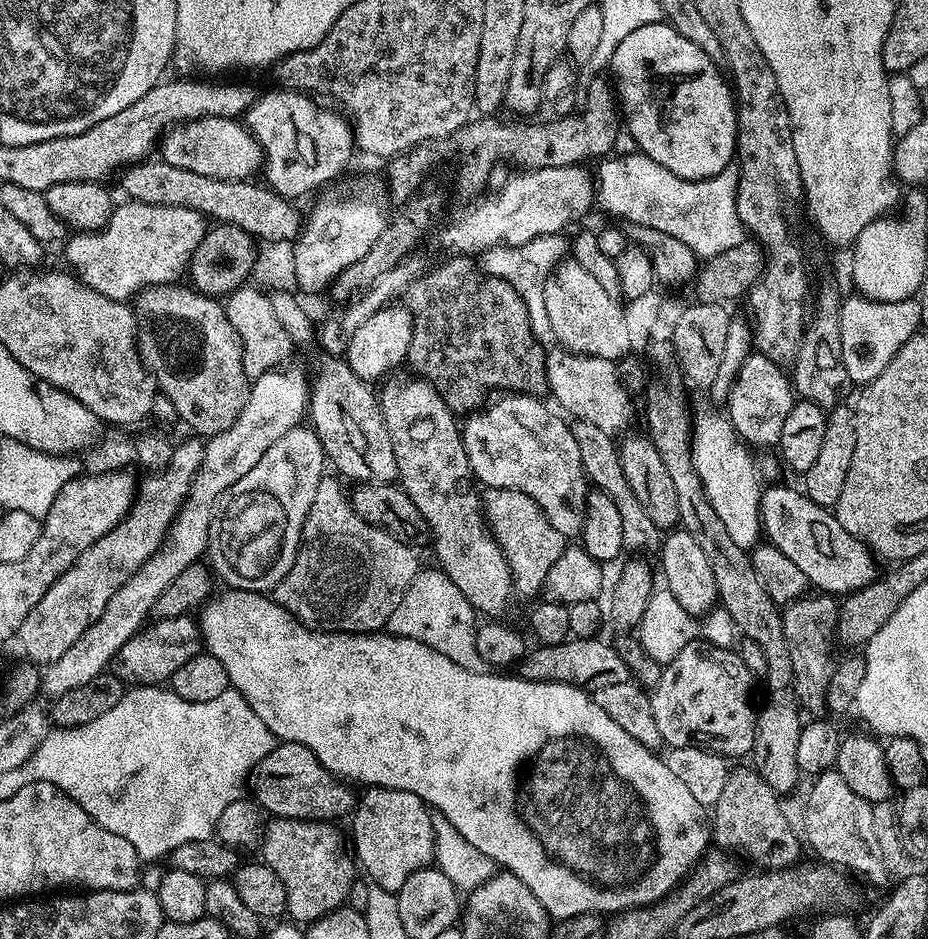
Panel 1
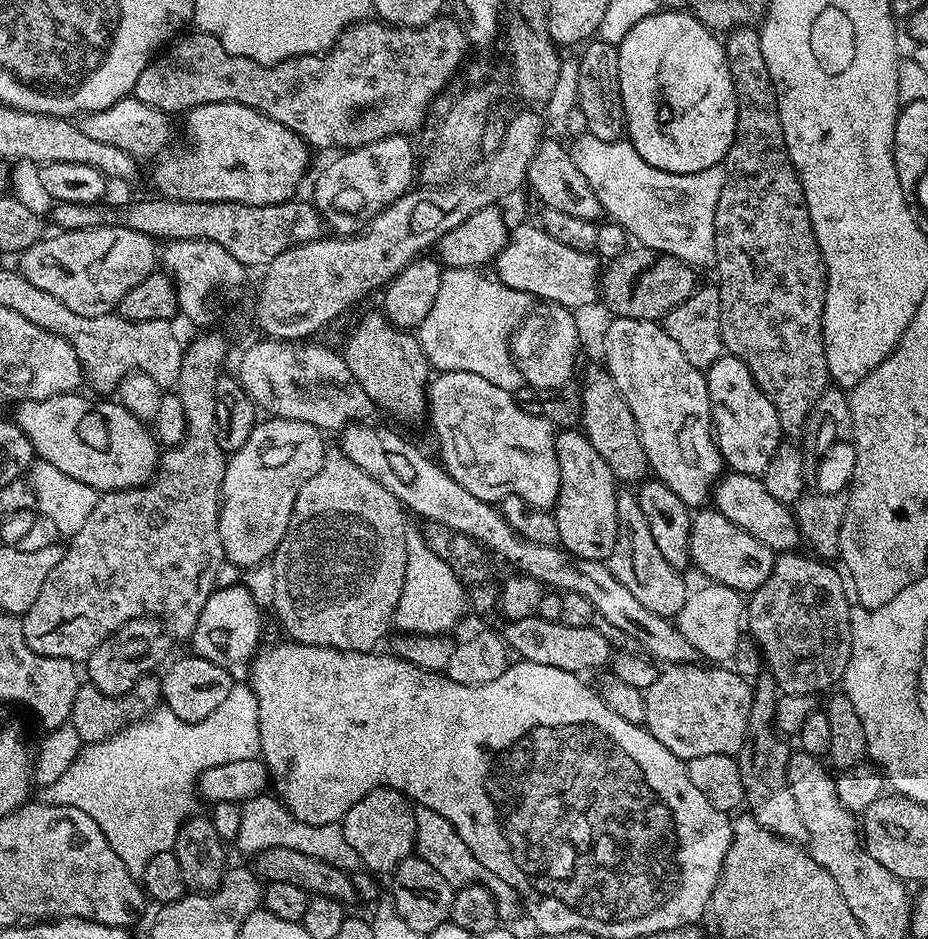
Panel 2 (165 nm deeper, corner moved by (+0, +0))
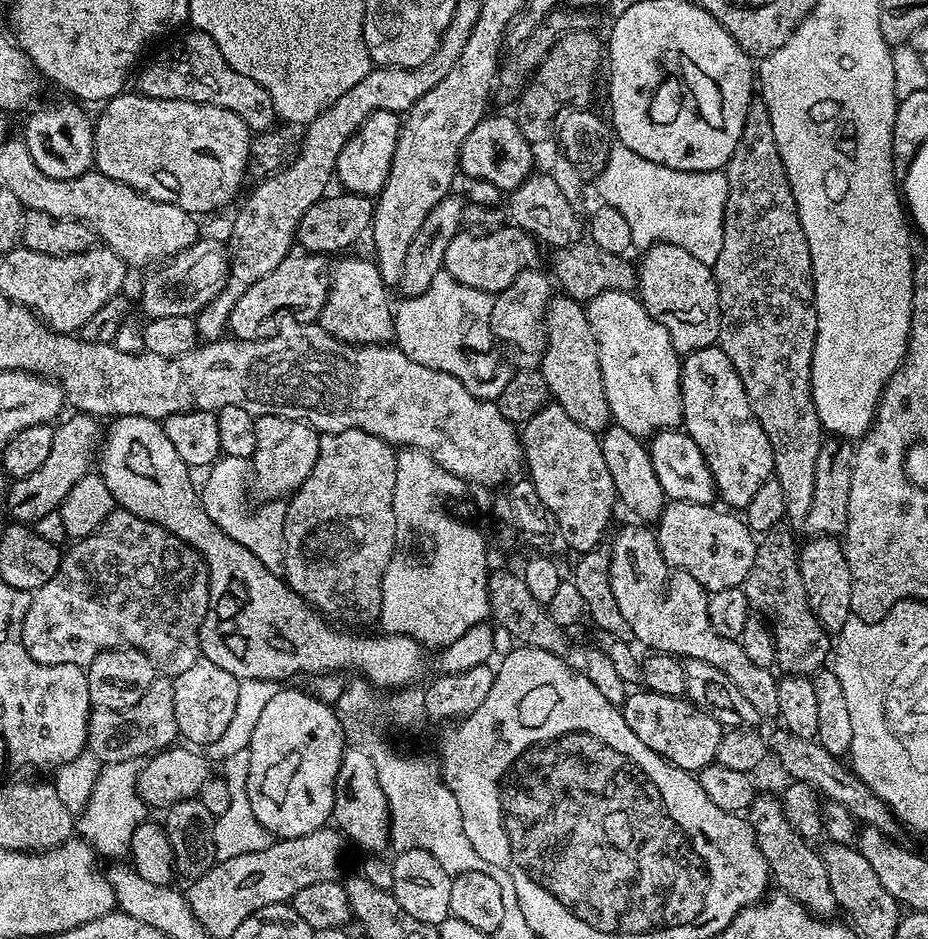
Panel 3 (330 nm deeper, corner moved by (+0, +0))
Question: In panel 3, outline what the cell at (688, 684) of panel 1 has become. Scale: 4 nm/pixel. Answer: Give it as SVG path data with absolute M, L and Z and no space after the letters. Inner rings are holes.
M647 690L629 691L622 705L626 726L634 730L635 736L684 772L699 774L703 768L715 761L719 742L725 729L710 714L706 714L684 696L654 694Z

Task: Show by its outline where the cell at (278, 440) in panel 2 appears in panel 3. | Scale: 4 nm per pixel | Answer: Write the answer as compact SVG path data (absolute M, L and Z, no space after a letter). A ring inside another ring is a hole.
M257 416L258 446L250 461L250 484L264 502L276 502L291 497L310 474L320 453L321 433L301 420L281 416Z

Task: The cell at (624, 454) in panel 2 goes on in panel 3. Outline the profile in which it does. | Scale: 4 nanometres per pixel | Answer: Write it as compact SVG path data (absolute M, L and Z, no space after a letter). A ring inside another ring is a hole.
M563 294L553 295L546 318L548 345L539 366L551 399L592 432L603 433L613 423L610 402L606 402L606 386L602 386L602 370L598 362L598 342L590 330L590 318L585 305Z

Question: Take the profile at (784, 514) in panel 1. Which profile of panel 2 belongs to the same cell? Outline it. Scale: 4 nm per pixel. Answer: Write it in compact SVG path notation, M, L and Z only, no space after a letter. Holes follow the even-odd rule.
M729 471L721 475L714 485L714 507L734 526L742 526L758 542L762 542L773 553L791 552L801 543L800 528L796 524L793 509L789 505L778 502L778 498L770 498L770 490L766 490L763 479L759 476Z

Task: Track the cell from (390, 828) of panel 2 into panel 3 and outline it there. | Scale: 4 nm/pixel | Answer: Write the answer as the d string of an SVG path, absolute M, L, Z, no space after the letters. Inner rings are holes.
M348 746L344 749L336 775L331 823L349 845L357 844L364 854L380 854L385 851L383 848L389 847L390 817L386 794L382 794L378 770L364 748Z

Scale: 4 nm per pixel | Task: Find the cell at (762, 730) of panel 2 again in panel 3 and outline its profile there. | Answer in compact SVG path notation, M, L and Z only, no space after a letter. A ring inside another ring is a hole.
M757 795L757 798L752 805L749 806L746 819L752 825L756 841L758 842L758 850L762 850L762 858L766 858L768 870L771 879L774 881L775 887L779 891L784 892L790 898L794 898L794 902L798 902L807 912L821 918L832 918L838 912L833 890L830 888L830 877L827 873L827 868L824 865L821 853L815 848L812 849L812 844L807 839L804 839L796 832L790 819L786 816L786 810L783 803L779 799L776 800L772 796Z

